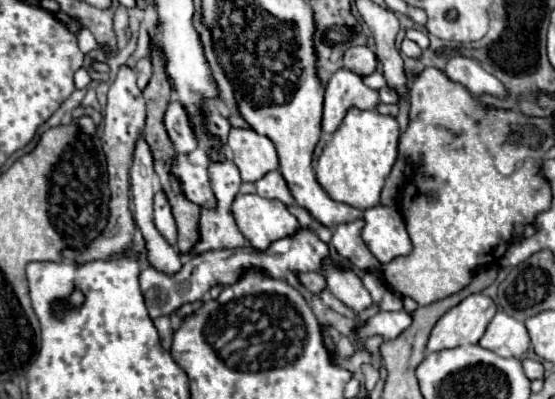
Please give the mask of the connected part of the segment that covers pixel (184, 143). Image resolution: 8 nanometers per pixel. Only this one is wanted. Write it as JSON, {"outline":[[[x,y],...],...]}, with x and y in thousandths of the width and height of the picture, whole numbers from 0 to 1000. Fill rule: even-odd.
{"outline":[[[308,253],[297,283],[297,318],[301,333],[319,373],[319,383],[344,383],[359,363],[359,338],[348,308],[337,293],[333,268],[323,253]]]}

